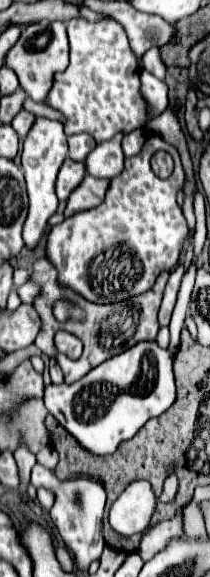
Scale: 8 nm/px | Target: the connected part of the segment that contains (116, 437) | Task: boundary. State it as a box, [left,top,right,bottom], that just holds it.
[45,341,175,455]

